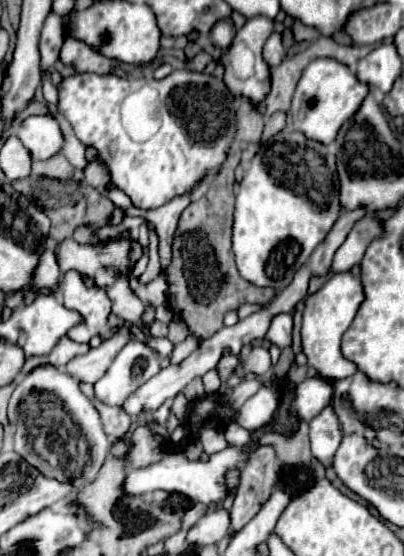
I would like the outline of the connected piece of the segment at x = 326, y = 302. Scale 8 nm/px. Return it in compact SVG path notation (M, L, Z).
M343 272L333 276L319 292L311 294L305 300L305 312L303 312L303 354L309 360L309 366L313 366L323 378L327 380L343 380L345 376L351 376L357 372L355 364L345 360L341 354L341 336L353 322L353 316L363 300L361 292L361 282L351 274Z

